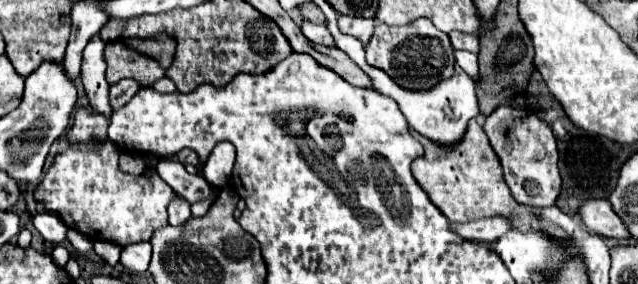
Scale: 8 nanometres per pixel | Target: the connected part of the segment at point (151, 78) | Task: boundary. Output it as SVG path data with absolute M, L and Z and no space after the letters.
M122 42L106 44L104 48L106 60L106 82L116 84L122 78L136 80L142 88L152 86L158 78L164 76L164 70L156 64L156 60L148 56L140 56L130 48L124 48Z

